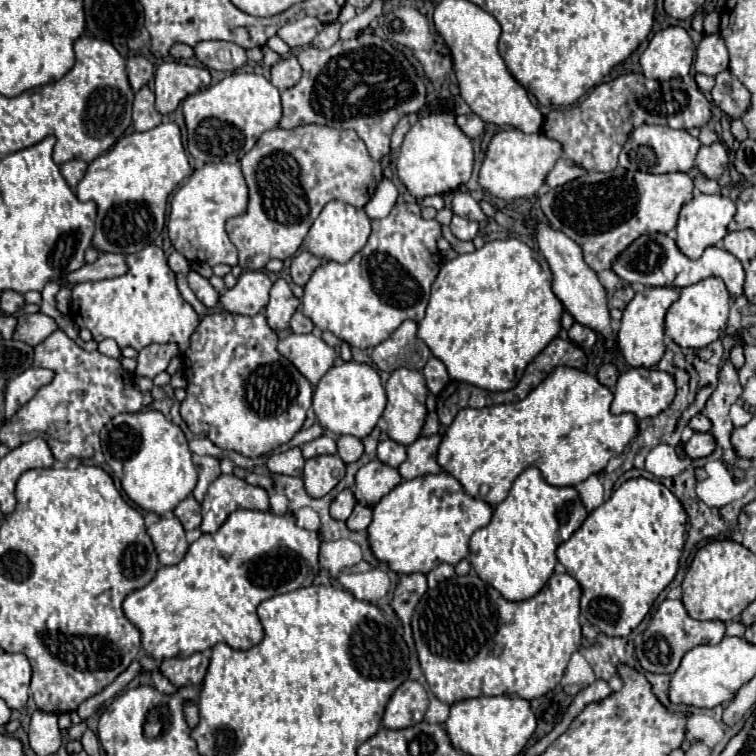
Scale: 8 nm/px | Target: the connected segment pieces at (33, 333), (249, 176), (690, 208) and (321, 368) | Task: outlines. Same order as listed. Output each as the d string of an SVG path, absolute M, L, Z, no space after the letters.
M36 312L36 314L22 314L18 318L18 324L16 324L16 330L14 330L14 340L22 340L30 346L38 346L42 340L46 340L46 336L50 336L54 330L56 330L56 322L42 314L42 312Z
M306 124L292 130L274 128L264 132L256 146L240 160L242 174L248 184L248 208L242 216L234 216L226 222L226 232L238 250L238 264L242 270L262 270L268 260L286 260L300 248L312 222L322 208L332 200L342 200L354 208L362 208L374 194L382 180L380 162L368 156L368 150L354 130L336 130L318 124Z
M696 194L680 210L680 218L678 218L678 226L676 226L676 232L678 232L676 246L688 258L700 258L708 246L718 244L728 234L726 226L730 224L734 212L736 212L734 202L722 194Z
M318 332L310 334L290 334L278 342L278 352L284 354L306 378L312 386L320 382L320 378L334 364L334 348L330 348Z

